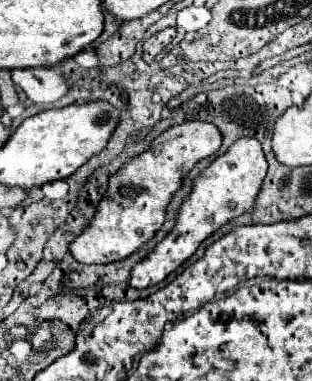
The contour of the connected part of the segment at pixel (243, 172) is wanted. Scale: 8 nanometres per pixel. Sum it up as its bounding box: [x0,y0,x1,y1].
[130,138,268,288]

